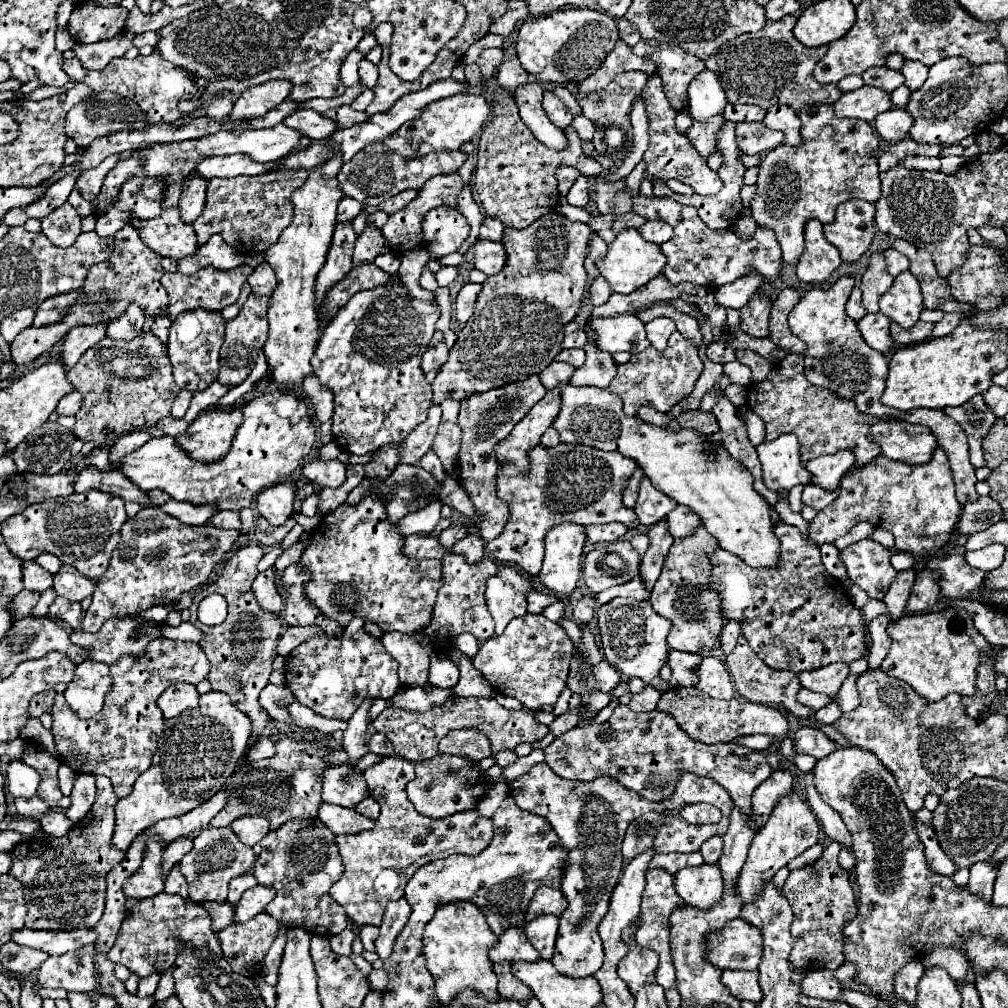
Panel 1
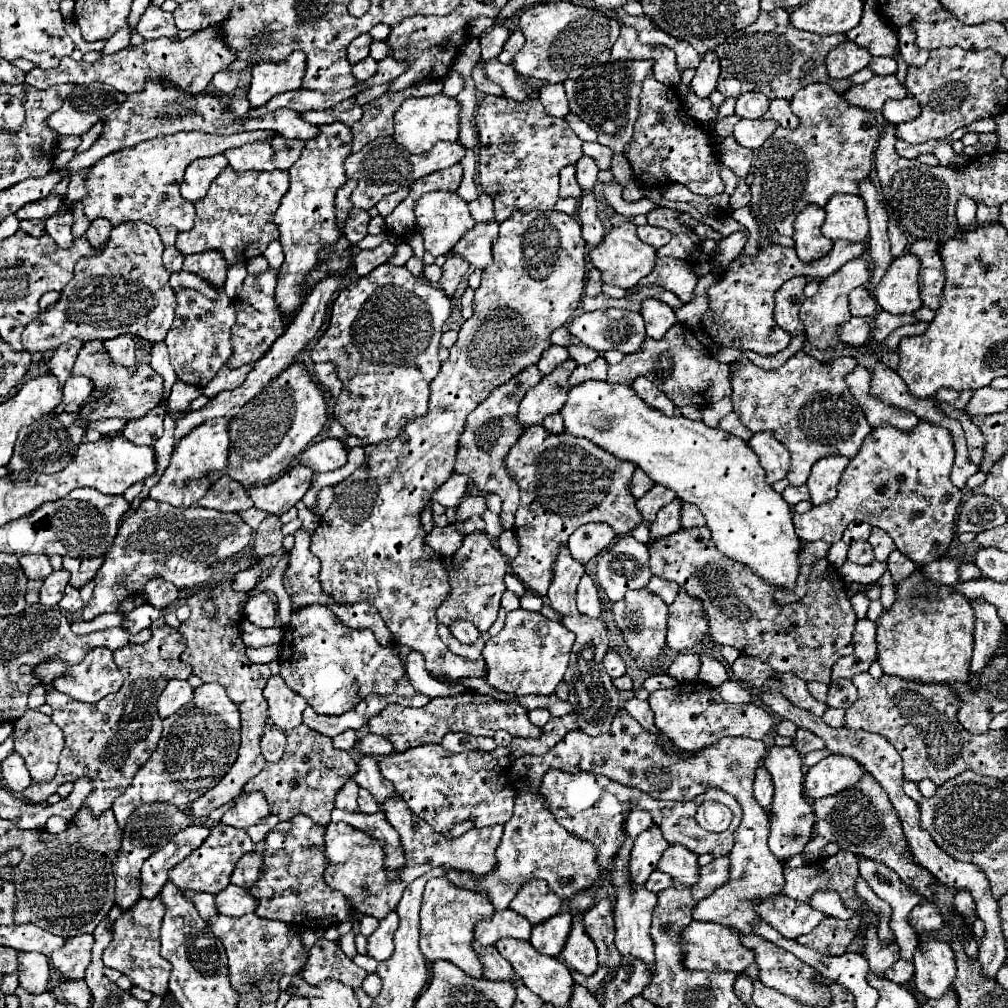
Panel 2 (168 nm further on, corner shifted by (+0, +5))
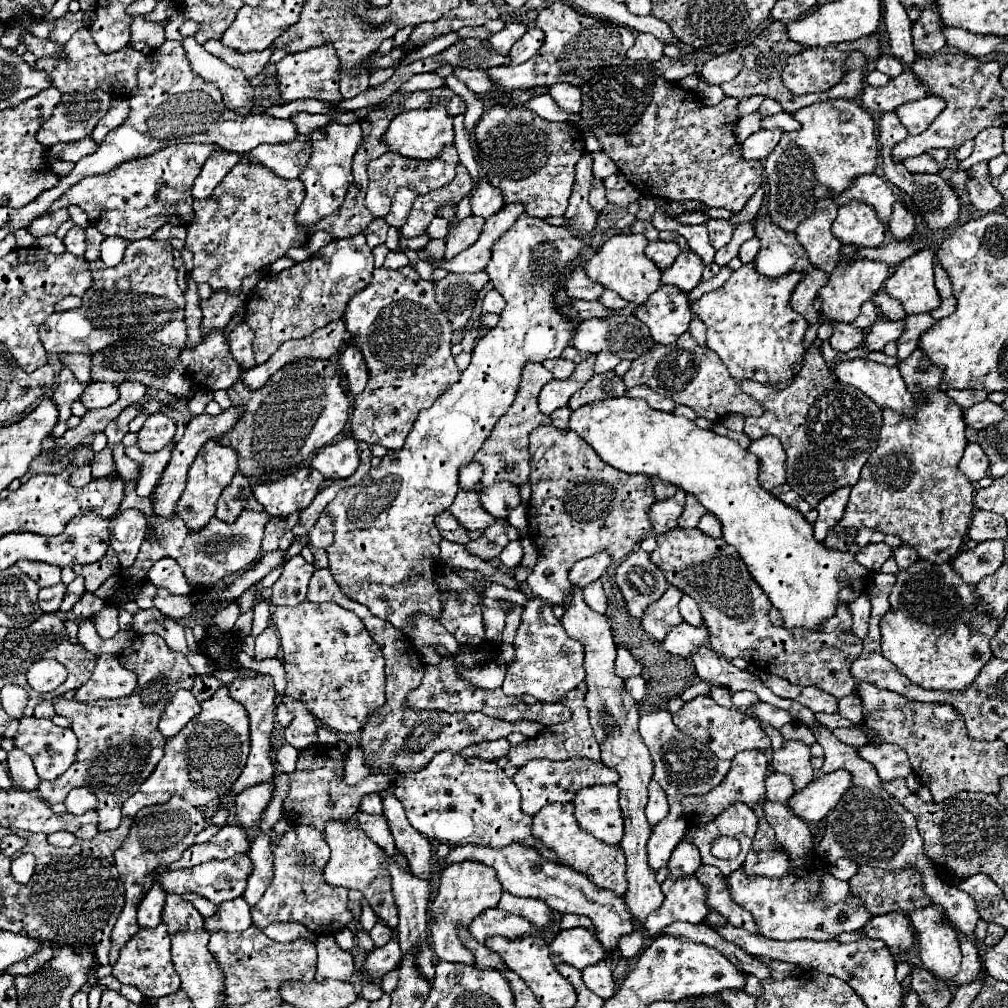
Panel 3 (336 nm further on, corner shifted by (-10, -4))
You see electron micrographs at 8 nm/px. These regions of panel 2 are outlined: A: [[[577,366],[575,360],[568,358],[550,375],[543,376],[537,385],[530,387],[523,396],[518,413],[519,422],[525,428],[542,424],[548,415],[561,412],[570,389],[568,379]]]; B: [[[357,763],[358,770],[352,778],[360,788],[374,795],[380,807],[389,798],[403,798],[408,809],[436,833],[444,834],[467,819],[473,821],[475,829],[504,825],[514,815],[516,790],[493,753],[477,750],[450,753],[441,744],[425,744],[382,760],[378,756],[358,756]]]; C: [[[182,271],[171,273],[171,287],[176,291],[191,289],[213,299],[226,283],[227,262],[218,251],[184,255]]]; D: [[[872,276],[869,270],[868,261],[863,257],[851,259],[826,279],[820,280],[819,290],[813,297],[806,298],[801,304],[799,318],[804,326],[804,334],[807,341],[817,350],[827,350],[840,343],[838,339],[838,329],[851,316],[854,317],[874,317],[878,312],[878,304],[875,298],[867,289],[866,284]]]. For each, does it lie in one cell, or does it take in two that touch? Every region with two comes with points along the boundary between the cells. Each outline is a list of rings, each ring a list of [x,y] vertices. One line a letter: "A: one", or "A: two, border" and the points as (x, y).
A: one
B: two, border (380, 760), (380, 774), (391, 783), (398, 796)
C: two, border (182, 270), (194, 273), (221, 289)
D: two, border (864, 285), (861, 284), (855, 287), (847, 296), (849, 312), (852, 315)

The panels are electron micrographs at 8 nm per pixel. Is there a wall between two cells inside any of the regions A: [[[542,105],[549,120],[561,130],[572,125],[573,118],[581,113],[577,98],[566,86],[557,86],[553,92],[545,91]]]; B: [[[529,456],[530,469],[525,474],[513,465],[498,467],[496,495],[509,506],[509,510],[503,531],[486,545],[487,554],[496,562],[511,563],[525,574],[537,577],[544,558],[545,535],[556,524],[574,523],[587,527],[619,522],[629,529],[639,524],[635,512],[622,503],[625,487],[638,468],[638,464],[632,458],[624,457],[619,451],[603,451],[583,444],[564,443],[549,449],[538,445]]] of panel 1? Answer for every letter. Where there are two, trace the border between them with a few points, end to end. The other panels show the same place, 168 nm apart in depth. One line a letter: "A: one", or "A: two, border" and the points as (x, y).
A: two, border (552, 93), (562, 101), (574, 116)
B: one

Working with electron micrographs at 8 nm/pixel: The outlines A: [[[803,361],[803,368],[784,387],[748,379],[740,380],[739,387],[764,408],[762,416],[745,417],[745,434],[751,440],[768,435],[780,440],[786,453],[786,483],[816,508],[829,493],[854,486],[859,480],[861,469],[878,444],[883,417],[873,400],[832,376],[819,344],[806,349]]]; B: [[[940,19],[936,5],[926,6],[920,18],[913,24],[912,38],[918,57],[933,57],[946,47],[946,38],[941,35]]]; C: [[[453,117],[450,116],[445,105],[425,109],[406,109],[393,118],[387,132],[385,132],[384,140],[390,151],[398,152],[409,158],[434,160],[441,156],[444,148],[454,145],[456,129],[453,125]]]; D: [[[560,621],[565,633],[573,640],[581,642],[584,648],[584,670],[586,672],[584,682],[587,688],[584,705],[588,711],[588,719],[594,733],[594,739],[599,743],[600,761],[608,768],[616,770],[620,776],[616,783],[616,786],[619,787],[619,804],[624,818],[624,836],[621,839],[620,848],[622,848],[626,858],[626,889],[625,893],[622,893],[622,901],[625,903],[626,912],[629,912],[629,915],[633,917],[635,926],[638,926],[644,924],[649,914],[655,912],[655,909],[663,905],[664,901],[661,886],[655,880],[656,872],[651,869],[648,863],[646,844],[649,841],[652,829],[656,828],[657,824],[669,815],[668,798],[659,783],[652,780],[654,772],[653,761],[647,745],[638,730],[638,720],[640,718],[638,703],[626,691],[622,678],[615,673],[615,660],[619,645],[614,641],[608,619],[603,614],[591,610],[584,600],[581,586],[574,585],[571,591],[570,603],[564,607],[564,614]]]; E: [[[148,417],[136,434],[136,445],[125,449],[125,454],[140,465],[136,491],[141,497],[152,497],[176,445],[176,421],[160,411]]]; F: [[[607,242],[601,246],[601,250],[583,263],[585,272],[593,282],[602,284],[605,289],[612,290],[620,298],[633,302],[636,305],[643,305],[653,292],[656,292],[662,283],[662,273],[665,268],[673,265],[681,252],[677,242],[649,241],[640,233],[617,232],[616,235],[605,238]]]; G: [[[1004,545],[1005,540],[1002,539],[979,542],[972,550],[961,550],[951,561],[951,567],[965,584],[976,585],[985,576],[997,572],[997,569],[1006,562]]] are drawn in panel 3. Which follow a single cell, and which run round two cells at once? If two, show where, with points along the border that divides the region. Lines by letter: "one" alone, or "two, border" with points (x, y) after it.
A: one
B: one
C: one
D: two, border (652, 780), (647, 787), (647, 801), (644, 807), (645, 821), (652, 828)
E: two, border (173, 441), (171, 440), (161, 449), (149, 453), (135, 445)
F: two, border (650, 241), (644, 247), (644, 253), (662, 272)
G: one

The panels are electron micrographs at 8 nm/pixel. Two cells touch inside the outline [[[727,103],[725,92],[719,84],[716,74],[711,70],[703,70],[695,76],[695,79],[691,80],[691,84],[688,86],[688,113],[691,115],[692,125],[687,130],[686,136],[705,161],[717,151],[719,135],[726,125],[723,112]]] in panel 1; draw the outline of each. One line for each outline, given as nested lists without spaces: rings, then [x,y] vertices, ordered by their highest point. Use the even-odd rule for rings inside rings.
[[[703,70],[688,86],[688,113],[692,121],[706,122],[723,115],[727,97],[719,80],[711,70]]]
[[[723,115],[712,117],[706,122],[692,121],[686,136],[703,160],[707,161],[717,151],[719,135],[726,125]]]

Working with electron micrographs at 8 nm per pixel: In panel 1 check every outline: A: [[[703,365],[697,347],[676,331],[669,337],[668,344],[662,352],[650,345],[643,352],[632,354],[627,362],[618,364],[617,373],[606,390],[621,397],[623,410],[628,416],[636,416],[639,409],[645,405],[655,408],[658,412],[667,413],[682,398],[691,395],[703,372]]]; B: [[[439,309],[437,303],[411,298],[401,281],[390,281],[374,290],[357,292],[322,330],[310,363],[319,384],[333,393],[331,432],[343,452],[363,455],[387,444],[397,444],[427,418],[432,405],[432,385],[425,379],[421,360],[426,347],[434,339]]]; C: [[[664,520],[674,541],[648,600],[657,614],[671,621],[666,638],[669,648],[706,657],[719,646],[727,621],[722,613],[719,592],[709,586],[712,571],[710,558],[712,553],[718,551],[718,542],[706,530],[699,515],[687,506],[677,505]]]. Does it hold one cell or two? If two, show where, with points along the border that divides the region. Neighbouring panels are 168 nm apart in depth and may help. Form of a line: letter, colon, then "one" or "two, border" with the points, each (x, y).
A: one
B: one
C: two, border (701, 522), (689, 535), (674, 539)

